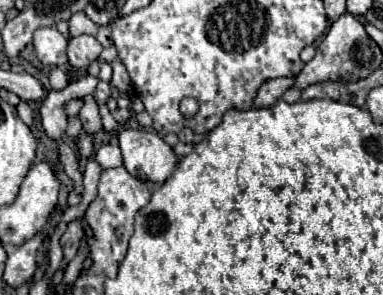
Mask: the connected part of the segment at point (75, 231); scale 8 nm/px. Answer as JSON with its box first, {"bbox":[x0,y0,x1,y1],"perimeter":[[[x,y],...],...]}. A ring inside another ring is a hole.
{"bbox":[60,224,84,268],"perimeter":[[[68,224],[66,232],[60,236],[60,246],[64,250],[64,260],[60,264],[60,268],[66,268],[66,264],[76,256],[78,244],[84,238],[84,228],[82,224]]]}

